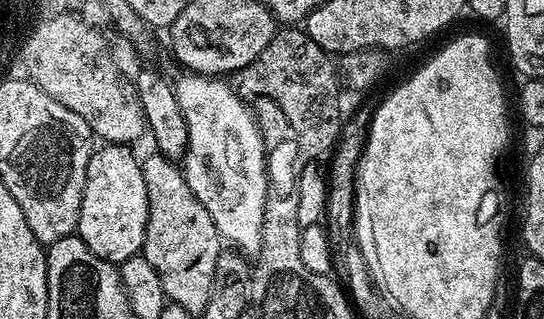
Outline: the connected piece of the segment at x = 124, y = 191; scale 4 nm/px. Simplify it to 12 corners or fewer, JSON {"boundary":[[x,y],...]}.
{"boundary":[[122,143],[93,150],[75,229],[117,265],[141,254],[146,177]]}

